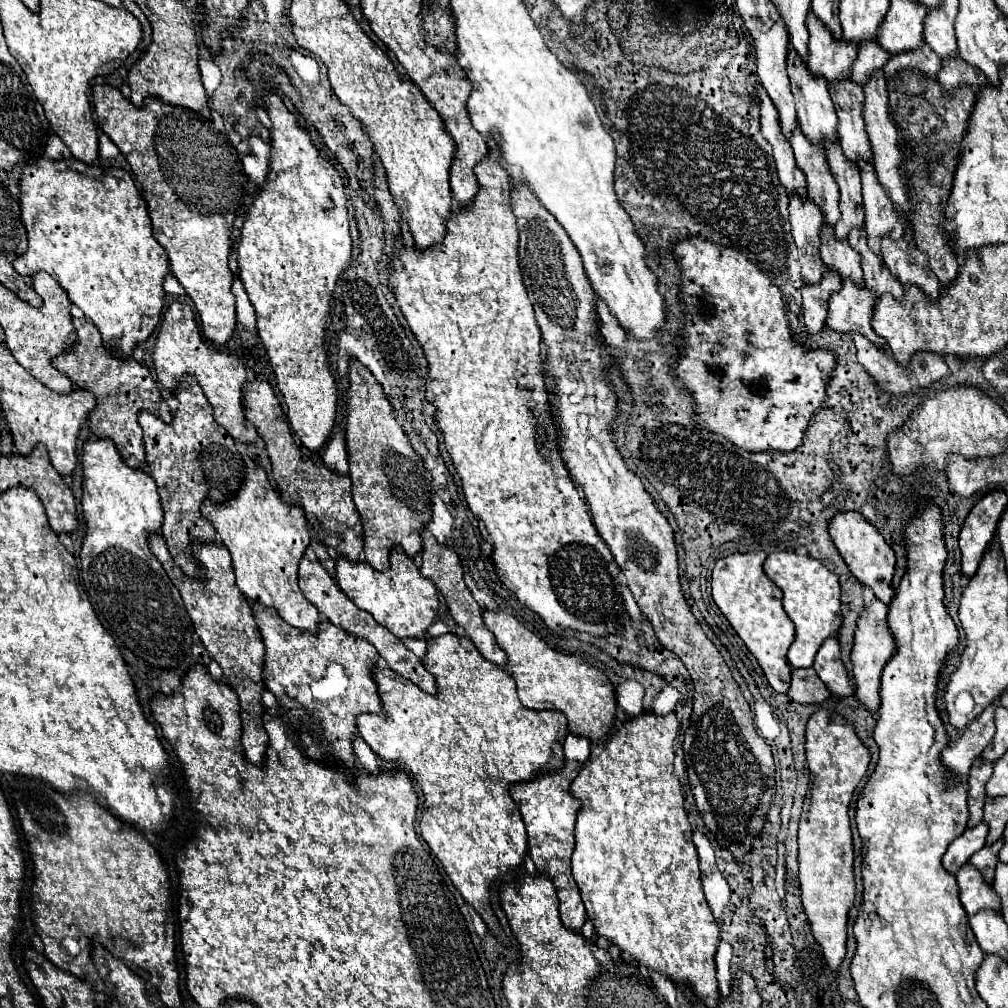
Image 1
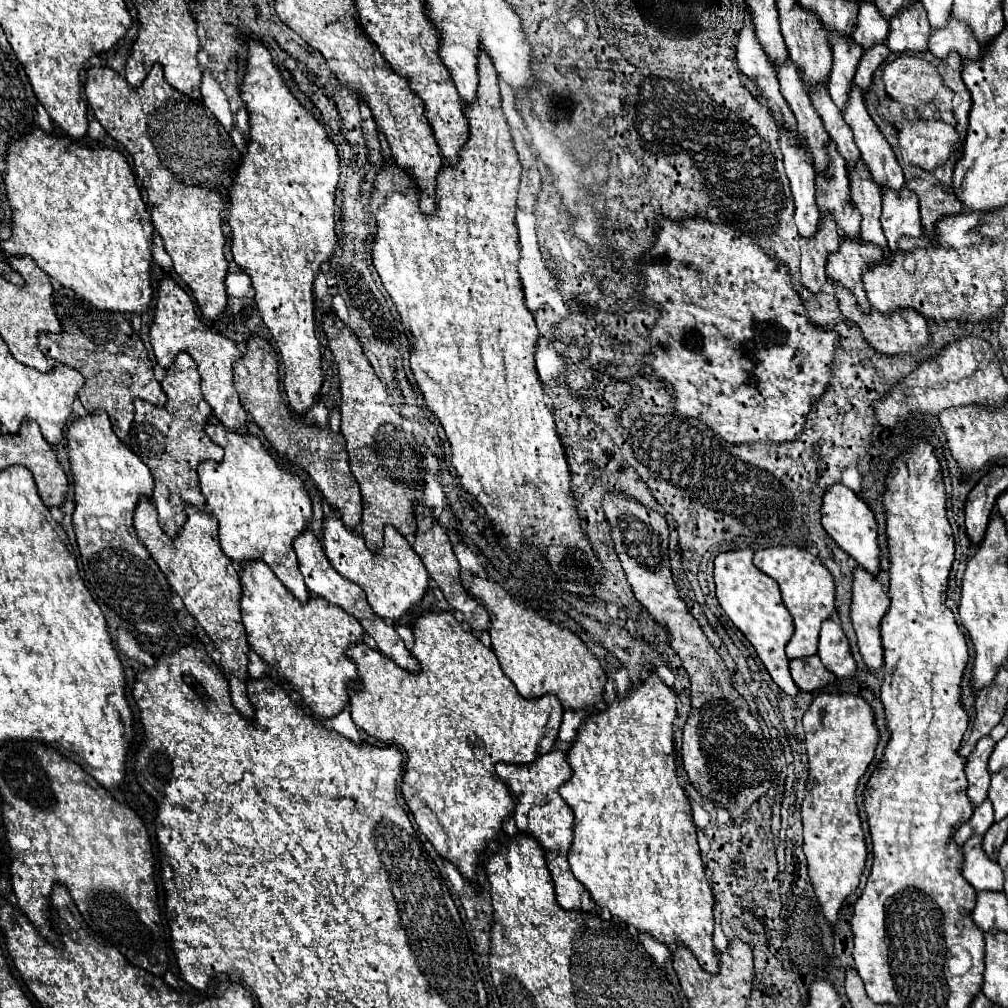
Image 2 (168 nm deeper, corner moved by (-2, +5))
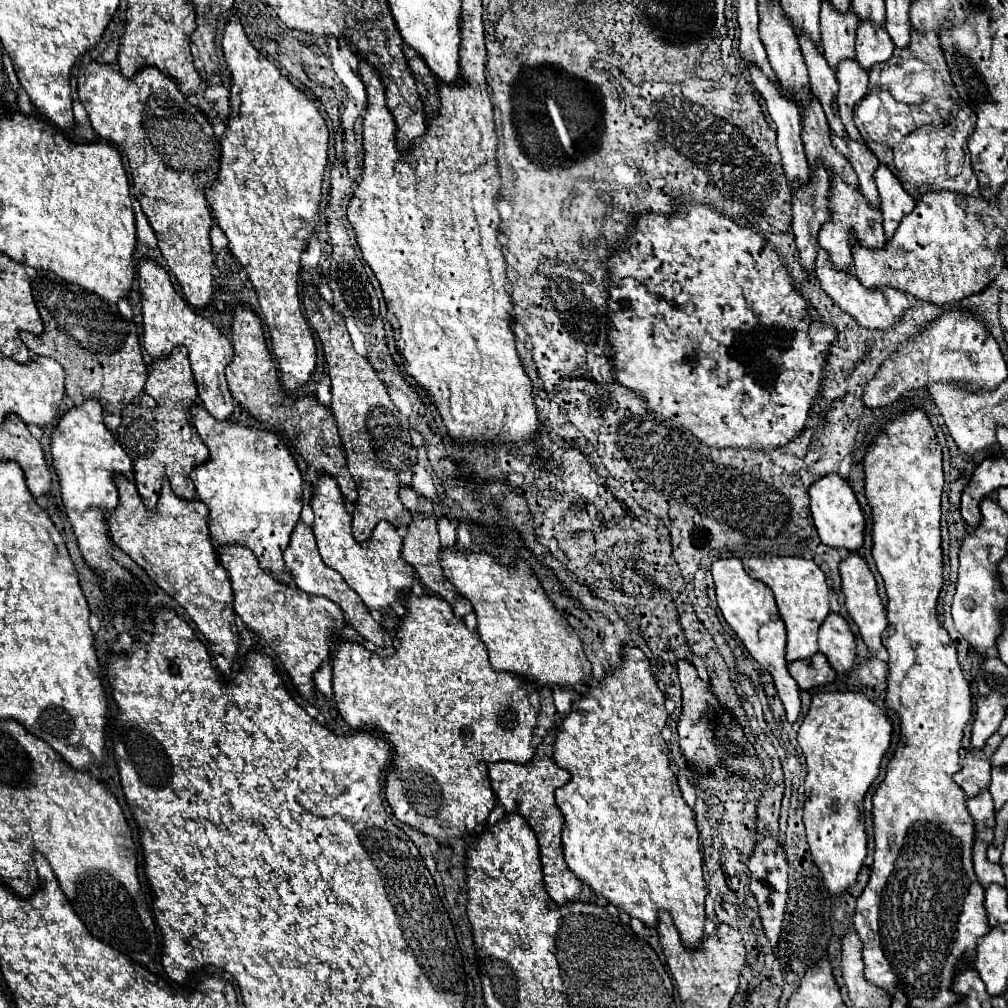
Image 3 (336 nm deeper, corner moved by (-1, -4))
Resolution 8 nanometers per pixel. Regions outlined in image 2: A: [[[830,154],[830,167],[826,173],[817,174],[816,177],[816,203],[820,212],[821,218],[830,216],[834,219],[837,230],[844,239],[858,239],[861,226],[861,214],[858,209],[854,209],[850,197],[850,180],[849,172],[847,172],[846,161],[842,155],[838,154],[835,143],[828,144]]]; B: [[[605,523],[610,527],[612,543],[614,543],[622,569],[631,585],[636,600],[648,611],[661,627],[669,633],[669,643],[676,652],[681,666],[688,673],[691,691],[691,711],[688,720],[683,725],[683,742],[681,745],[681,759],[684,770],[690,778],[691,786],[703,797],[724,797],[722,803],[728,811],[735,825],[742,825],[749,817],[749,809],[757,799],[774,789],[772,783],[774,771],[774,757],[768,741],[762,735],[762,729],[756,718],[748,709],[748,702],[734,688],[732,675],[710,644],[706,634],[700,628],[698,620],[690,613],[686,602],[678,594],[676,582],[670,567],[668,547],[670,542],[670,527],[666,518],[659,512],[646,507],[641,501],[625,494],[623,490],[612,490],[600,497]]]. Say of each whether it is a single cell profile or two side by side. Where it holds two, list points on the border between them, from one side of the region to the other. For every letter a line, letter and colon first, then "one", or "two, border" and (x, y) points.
A: one
B: one

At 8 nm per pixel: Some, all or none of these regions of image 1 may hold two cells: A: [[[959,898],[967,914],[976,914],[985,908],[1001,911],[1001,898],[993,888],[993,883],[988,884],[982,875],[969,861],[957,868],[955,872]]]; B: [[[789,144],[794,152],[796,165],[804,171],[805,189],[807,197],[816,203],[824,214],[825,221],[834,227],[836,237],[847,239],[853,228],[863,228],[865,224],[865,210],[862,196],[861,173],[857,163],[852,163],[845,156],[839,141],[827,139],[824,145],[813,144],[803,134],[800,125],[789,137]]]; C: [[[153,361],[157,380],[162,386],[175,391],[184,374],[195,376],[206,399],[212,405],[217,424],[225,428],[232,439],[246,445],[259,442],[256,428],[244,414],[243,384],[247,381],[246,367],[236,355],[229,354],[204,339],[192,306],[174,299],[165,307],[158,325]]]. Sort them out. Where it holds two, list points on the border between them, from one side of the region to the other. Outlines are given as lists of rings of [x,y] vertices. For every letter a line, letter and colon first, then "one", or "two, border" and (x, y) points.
A: one
B: two, border (822, 146), (830, 171), (838, 186), (838, 208), (840, 214), (834, 226)
C: one

